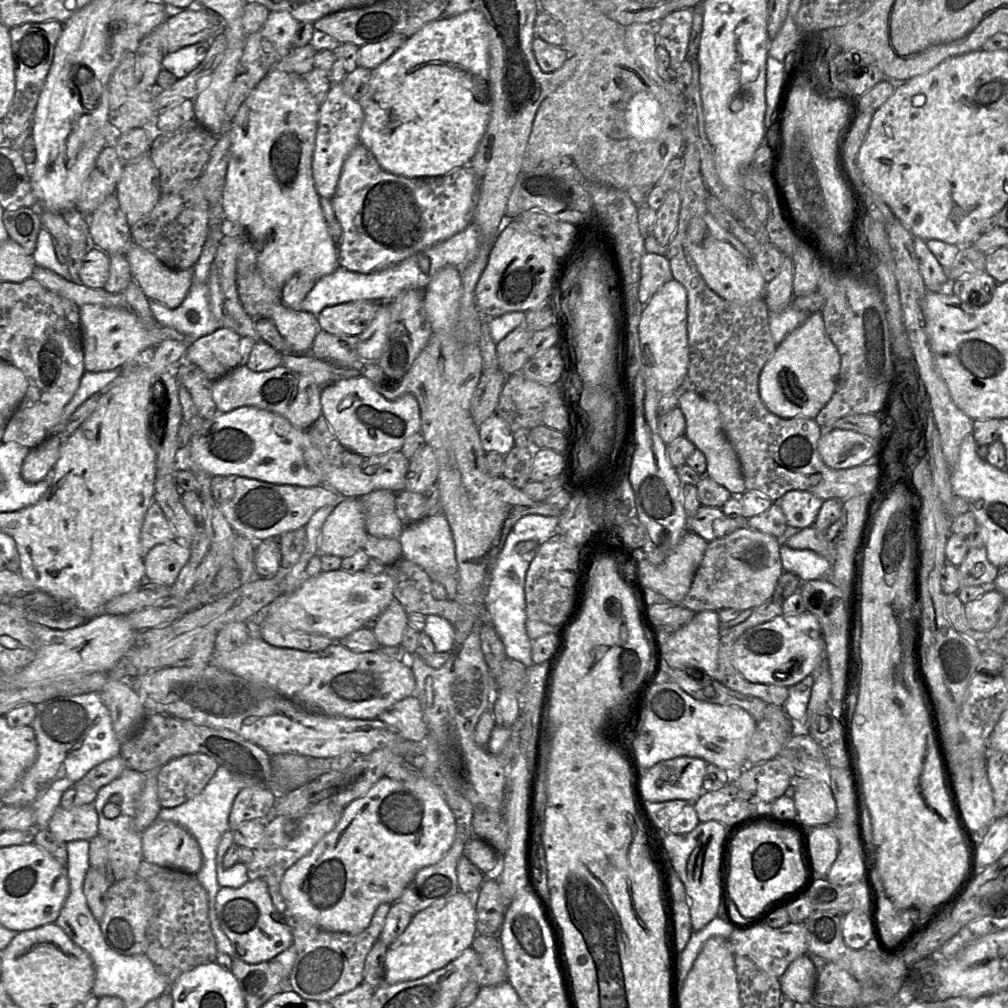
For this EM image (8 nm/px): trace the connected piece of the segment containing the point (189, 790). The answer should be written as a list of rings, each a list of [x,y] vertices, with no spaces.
[[[205,754],[173,759],[158,773],[158,798],[162,807],[180,806],[200,794],[215,775],[219,764]]]

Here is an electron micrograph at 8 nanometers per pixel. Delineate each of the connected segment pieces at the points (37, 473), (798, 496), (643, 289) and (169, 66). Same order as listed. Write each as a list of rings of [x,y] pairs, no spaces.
[[[60,434],[50,435],[37,447],[31,449],[21,469],[22,477],[26,482],[37,483],[46,477],[54,468],[65,439]]]
[[[793,490],[773,503],[781,507],[788,526],[802,530],[813,525],[823,501],[809,492]]]
[[[645,253],[641,260],[641,279],[638,291],[640,303],[645,306],[653,295],[670,280],[672,280],[672,273],[667,257]]]
[[[199,42],[165,54],[162,69],[171,72],[177,79],[183,79],[202,63],[209,49],[210,42]]]

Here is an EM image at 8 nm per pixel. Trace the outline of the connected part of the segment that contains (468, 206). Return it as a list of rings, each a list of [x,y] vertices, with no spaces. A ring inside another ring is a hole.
[[[359,143],[346,157],[332,204],[342,228],[339,265],[368,274],[421,253],[473,223],[478,180],[469,166],[430,178],[408,178],[385,171]]]

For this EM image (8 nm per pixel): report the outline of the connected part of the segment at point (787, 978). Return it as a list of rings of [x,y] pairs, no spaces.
[[[808,954],[794,960],[779,978],[784,996],[798,1005],[811,1005],[818,969]]]

